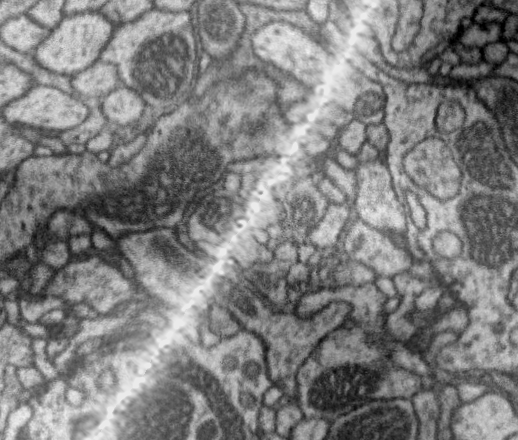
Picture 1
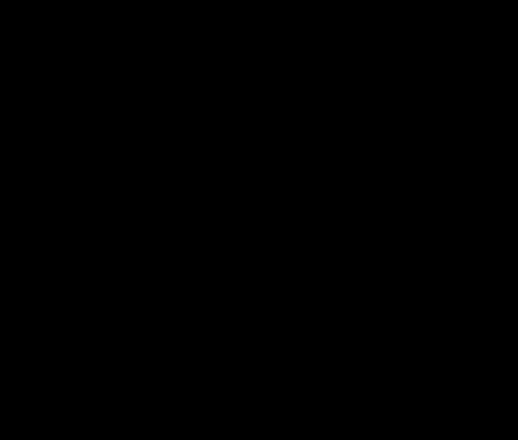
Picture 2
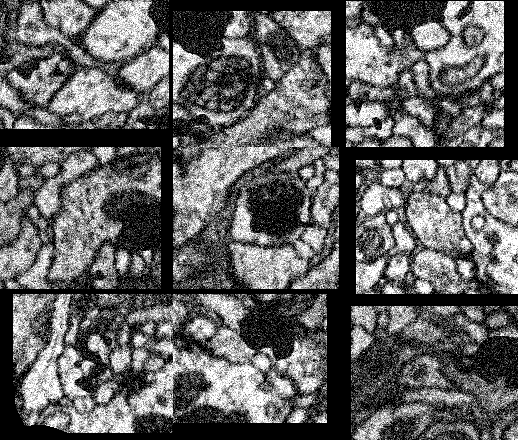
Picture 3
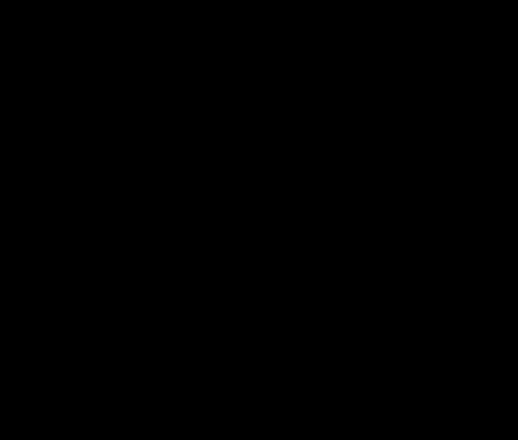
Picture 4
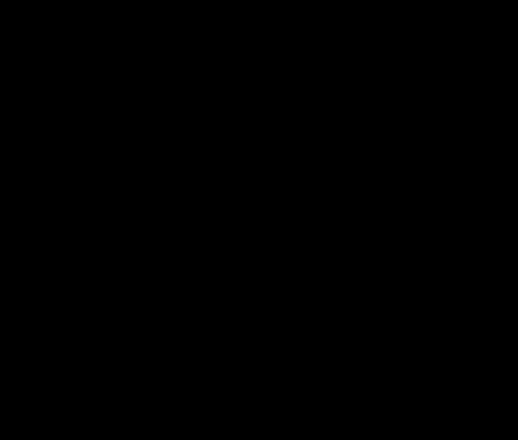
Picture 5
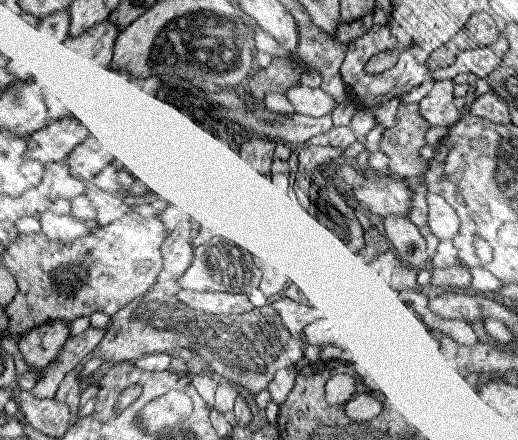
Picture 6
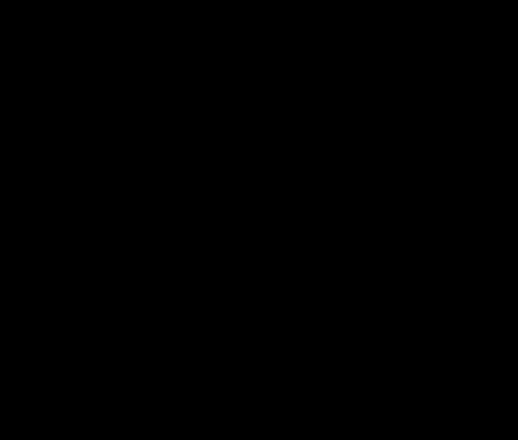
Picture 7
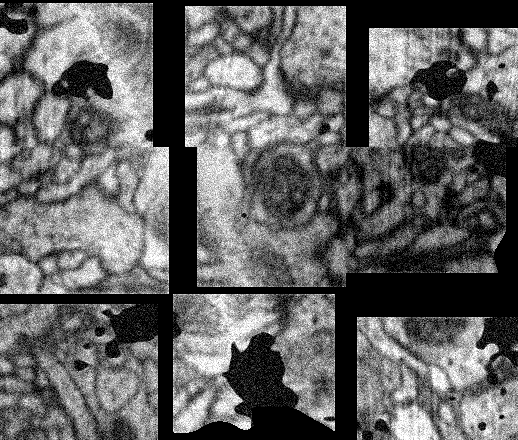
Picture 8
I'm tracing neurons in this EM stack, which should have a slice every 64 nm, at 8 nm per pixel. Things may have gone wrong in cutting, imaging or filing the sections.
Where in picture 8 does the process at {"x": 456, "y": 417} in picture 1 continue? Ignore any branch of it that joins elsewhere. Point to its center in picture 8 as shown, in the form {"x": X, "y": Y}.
{"x": 418, "y": 434}

